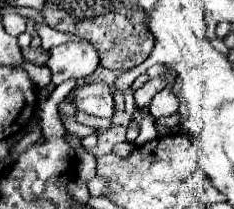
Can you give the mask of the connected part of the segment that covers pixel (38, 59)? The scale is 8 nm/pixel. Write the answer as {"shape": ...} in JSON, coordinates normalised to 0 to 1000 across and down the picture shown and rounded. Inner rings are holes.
{"shape":[[[132,215],[124,225],[107,225],[98,234],[98,273],[115,282],[115,292],[132,292],[132,301],[150,301],[150,311],[192,311],[192,292],[201,292],[201,244],[192,234],[141,234]]]}

